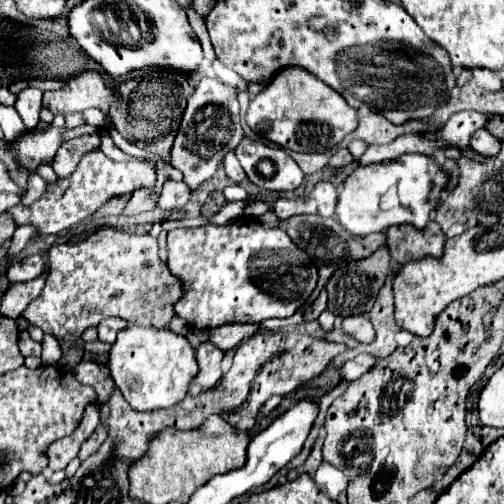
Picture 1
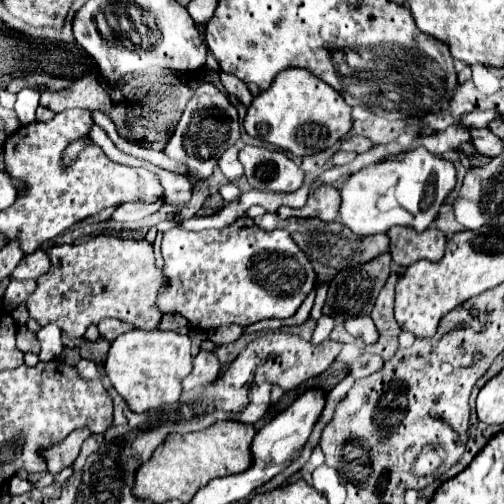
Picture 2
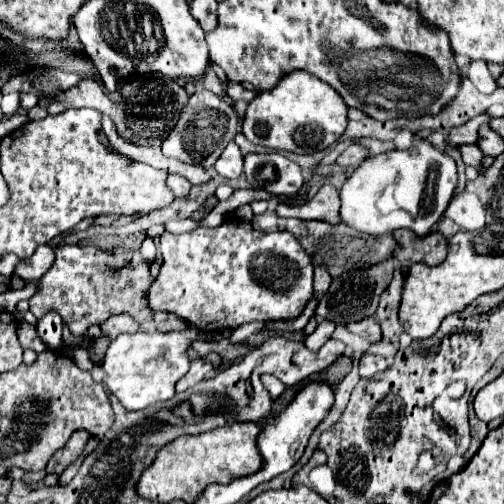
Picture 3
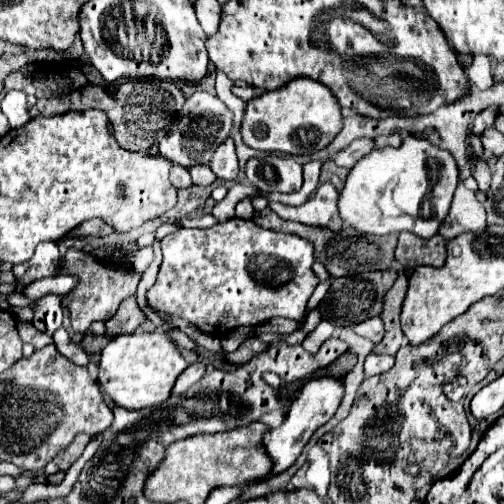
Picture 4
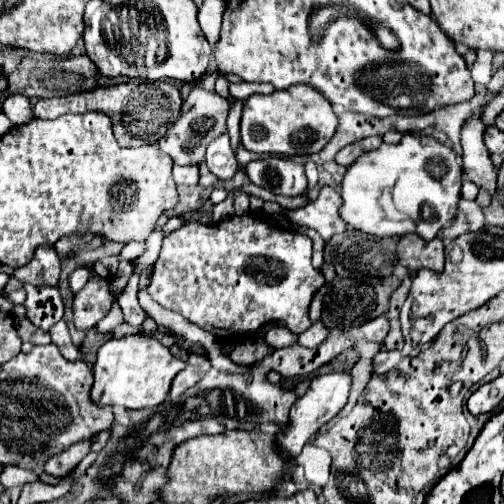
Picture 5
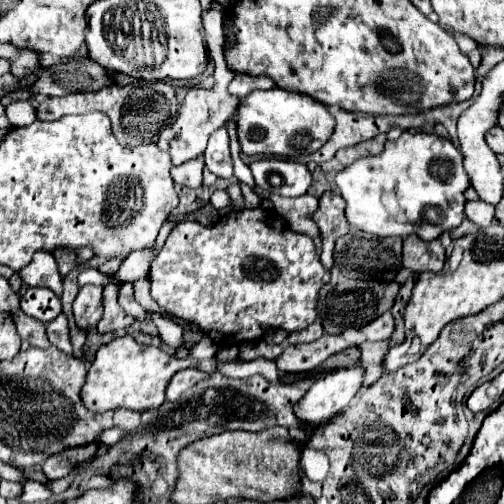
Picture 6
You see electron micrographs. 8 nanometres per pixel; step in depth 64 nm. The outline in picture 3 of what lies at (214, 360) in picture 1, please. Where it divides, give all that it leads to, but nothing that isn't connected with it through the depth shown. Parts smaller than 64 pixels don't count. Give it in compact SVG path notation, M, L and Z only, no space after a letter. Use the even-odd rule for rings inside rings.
M206 358L194 360L192 366L190 366L190 370L188 370L188 374L176 384L176 390L178 390L178 392L184 392L184 390L192 388L192 386L198 384L200 380L204 380L212 370L214 370L214 364L212 364L210 360L206 360Z

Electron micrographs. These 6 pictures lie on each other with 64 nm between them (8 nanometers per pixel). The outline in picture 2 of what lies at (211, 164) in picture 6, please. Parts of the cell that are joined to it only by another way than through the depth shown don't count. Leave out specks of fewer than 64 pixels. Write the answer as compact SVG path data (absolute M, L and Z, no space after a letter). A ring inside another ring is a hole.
M232 146L232 148L228 148L228 150L222 154L222 158L220 158L220 162L218 162L218 168L222 170L222 174L224 174L230 182L242 178L242 174L244 174L242 164L236 160L236 154L238 154L238 146Z

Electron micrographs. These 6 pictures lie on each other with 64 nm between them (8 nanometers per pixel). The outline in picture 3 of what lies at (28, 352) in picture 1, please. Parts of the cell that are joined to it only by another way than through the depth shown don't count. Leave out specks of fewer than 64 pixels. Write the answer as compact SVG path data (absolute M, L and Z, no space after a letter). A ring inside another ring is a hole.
M20 322L18 324L18 340L22 344L22 348L32 348L34 352L44 352L44 342L38 338L36 328L30 326L28 322Z

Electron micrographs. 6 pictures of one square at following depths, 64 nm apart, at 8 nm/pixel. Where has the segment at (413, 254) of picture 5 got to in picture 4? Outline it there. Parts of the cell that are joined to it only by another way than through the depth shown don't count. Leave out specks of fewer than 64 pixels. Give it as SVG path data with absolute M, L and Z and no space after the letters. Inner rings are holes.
M402 232L398 236L396 260L408 270L412 270L420 264L440 268L446 260L446 240L440 234L424 240L424 238L416 236L414 232Z

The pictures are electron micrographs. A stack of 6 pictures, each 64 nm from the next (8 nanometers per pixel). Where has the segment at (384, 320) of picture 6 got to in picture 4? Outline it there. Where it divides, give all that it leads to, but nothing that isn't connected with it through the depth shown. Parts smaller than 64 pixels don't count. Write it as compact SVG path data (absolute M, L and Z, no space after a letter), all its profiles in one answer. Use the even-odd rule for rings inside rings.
M372 318L372 320L366 320L366 322L360 322L352 328L356 334L372 340L374 344L378 344L382 340L382 320L380 318Z

